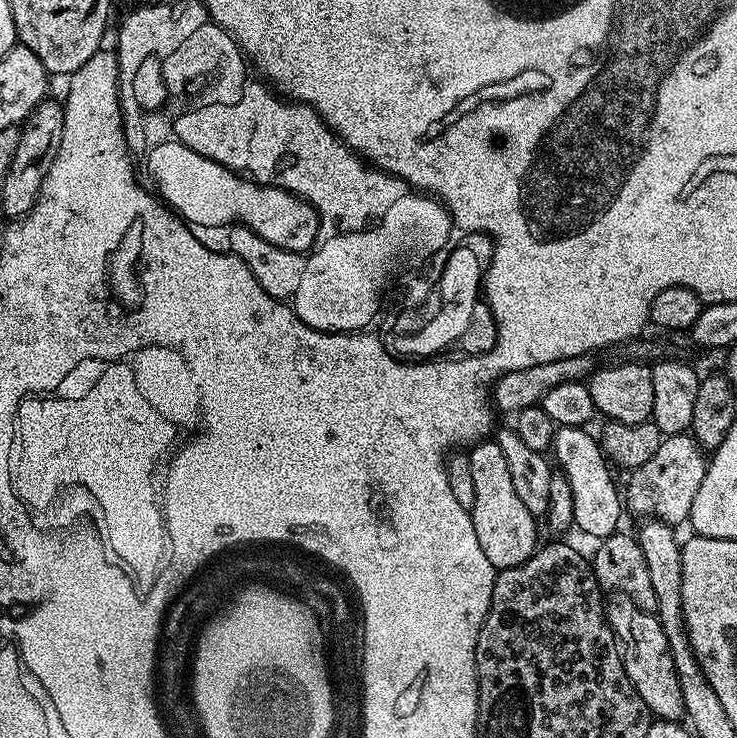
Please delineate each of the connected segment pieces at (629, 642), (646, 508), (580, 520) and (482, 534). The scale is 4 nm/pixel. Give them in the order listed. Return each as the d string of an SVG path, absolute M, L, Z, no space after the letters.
M611 593L606 600L606 615L612 633L616 635L616 645L620 648L620 657L626 674L638 690L642 702L651 710L653 717L662 720L679 721L684 716L682 686L674 670L674 658L666 642L666 634L660 625L660 619L651 612L642 610L626 594Z
M690 434L664 436L654 458L642 462L642 466L631 469L626 488L626 508L637 512L640 518L660 520L664 524L679 526L687 521L694 503L694 494L702 486L702 478L708 469L705 449Z
M566 426L557 431L554 441L555 452L555 463L570 482L570 490L574 494L575 527L581 528L588 536L596 536L595 538L614 535L618 516L624 514L626 508L622 503L621 489L620 492L616 489L616 480L612 477L613 469L608 457L604 455L599 439L593 433L591 436L584 428Z
M485 438L471 445L467 457L470 462L470 474L474 474L474 506L470 511L474 522L474 534L478 534L478 546L482 546L486 558L490 558L490 562L498 570L526 562L538 547L538 539L536 540L538 520L530 514L530 510L526 510L526 505L518 499L518 493L514 491L514 485L510 479L510 466L506 466L502 446L498 446L495 439Z

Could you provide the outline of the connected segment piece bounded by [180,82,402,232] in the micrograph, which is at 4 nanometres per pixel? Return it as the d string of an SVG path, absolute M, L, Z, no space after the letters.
M264 82L258 86L246 86L246 94L240 99L240 104L232 108L208 108L198 110L192 116L184 116L184 120L180 120L180 132L186 146L196 144L198 154L258 184L287 189L312 205L321 220L325 216L340 216L340 220L344 220L344 228L351 232L361 231L369 223L368 216L379 217L382 205L391 201L402 188L401 181L396 177L369 166L364 157L344 143L311 106L298 100L281 98Z

